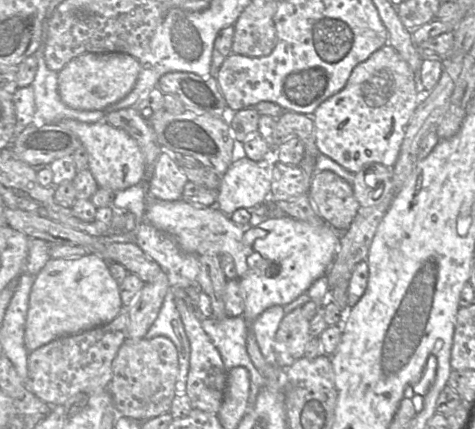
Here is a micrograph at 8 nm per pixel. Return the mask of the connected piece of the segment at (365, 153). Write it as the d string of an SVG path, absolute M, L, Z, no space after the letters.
M388 43L385 44L355 66L346 85L324 100L314 111L311 117L318 151L353 174L370 163L379 163L392 169L397 161L406 128L421 97L419 72L413 72L398 52Z

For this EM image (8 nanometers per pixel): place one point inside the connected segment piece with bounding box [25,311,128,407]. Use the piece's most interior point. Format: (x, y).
(82, 362)

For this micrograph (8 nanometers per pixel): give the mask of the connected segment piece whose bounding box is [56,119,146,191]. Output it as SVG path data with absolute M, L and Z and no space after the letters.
M63 119L56 123L73 132L88 153L88 168L99 188L121 191L137 184L144 184L146 166L137 142L124 130L107 122L85 123Z

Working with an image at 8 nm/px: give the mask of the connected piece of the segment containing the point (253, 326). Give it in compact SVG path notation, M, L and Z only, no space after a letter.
M274 305L264 310L249 324L249 331L254 334L261 353L269 363L275 363L274 340L284 316L283 306Z

